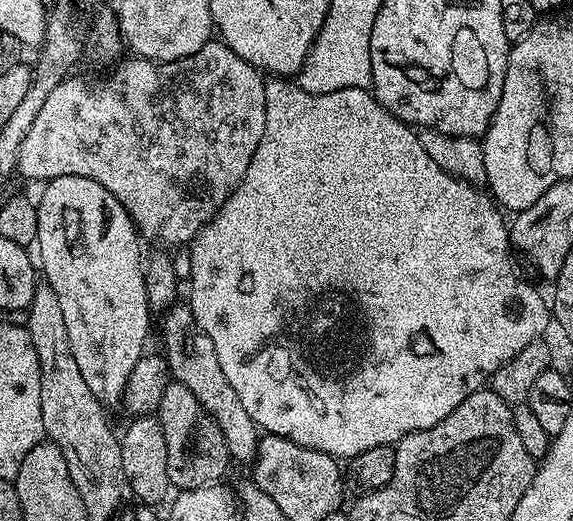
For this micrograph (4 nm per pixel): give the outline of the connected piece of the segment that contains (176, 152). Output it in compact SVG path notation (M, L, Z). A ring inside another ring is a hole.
M211 40L200 48L200 52L192 52L192 56L178 58L174 62L148 62L144 58L131 57L131 62L123 61L113 67L114 74L106 78L99 86L94 86L89 90L86 82L82 78L67 76L63 78L52 92L48 92L48 100L40 107L40 112L36 112L36 118L32 120L32 126L28 128L28 134L24 136L24 144L20 144L20 156L18 157L19 175L26 178L42 178L49 180L60 176L84 176L94 178L128 212L128 216L134 221L139 235L143 239L151 238L154 242L159 242L159 247L182 246L194 241L199 232L214 219L214 214L225 204L228 196L242 182L244 172L248 172L248 164L256 156L256 148L260 144L260 136L264 136L264 124L266 123L266 82L263 75L254 66L249 66L232 48L228 48L221 40Z

